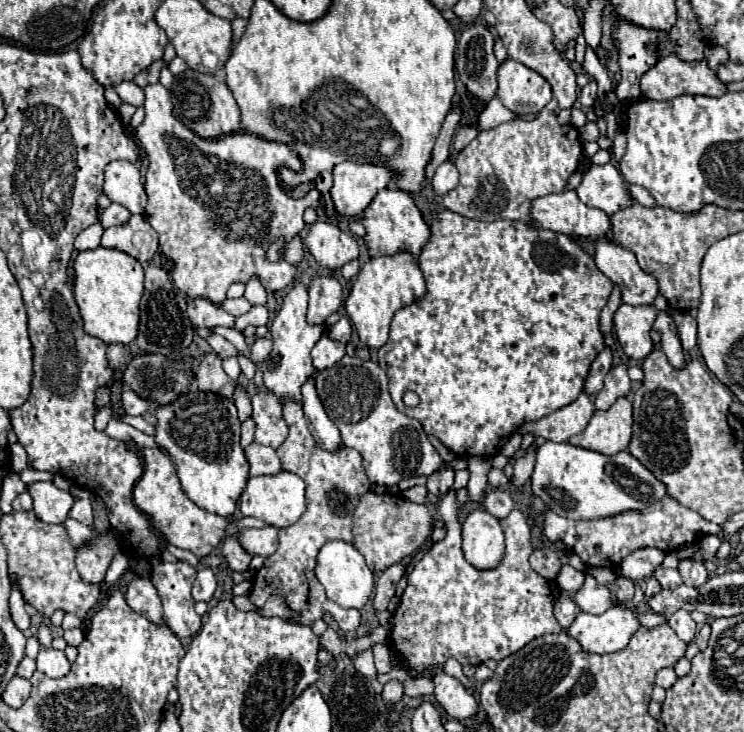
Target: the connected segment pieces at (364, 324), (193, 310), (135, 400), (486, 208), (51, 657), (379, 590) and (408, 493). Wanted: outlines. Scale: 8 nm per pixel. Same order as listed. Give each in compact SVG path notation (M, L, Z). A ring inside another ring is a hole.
M397 252L393 256L377 256L377 258L369 258L359 274L353 280L353 288L345 300L345 308L347 314L351 318L353 328L357 330L357 336L361 340L361 344L369 346L369 348L379 348L387 342L389 336L389 324L393 314L411 304L413 300L423 298L425 294L425 280L423 280L423 272L417 264L417 258L411 252Z
M205 298L189 300L187 314L189 314L189 320L195 328L201 328L201 326L207 326L207 328L215 328L215 326L233 328L235 326L235 316L227 314L221 306L215 306L213 302L209 302Z
M127 388L123 390L123 408L131 416L143 416L145 412L149 412L149 400L137 396L137 392Z
M553 98L535 120L523 122L513 120L507 124L499 124L497 128L483 130L479 136L459 152L455 166L459 170L459 184L443 198L443 206L451 212L457 212L465 218L475 220L521 220L531 224L529 220L529 206L531 200L547 194L557 194L565 190L567 178L577 170L579 158L581 158L581 140L579 132L573 124L559 126L557 124L557 100Z
M43 648L37 656L37 670L49 678L63 678L71 670L71 662L67 660L63 650Z
M395 562L379 576L377 586L375 586L375 600L373 600L375 610L385 610L387 608L389 600L395 594L395 586L401 580L401 576L405 574L405 570L407 570L407 566L403 562Z
M413 486L411 490L405 490L401 492L407 500L415 502L415 504L423 504L425 502L425 496L427 496L427 488L425 486Z

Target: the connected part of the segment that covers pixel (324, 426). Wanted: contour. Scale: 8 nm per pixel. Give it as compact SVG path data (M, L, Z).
M309 378L303 384L301 394L303 394L301 398L303 412L305 412L305 418L315 442L325 450L337 450L341 446L341 436L339 436L337 426L325 414L325 408L315 390L315 378Z

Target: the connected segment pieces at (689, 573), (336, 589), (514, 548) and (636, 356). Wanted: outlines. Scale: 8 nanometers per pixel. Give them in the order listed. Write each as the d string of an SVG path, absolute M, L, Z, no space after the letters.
M693 558L681 560L679 562L679 572L681 572L683 582L687 586L701 586L701 584L705 584L709 580L709 574L707 574L705 566L699 560L693 560Z
M329 540L317 554L315 576L323 584L327 598L337 602L341 608L361 608L373 592L373 572L367 568L365 558L353 548L353 544L343 540Z
M453 494L445 496L439 502L439 514L445 520L447 536L441 542L433 544L431 550L415 564L413 572L407 578L407 588L401 596L401 602L391 618L387 644L403 660L405 668L423 674L429 668L445 664L449 658L457 658L461 664L471 666L479 666L487 660L499 662L521 650L533 638L539 638L547 632L561 632L561 626L553 616L553 594L549 582L529 566L529 554L533 552L533 546L527 520L521 510L513 510L500 521L505 529L505 554L501 564L491 570L477 570L465 560L461 550L461 524L457 522L457 502Z
M657 296L653 304L629 306L621 304L613 316L613 328L623 352L633 360L645 360L653 350L651 328L657 312L667 310L667 300Z

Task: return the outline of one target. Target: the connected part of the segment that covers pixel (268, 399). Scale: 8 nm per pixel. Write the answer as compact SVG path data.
M257 390L251 396L253 420L257 424L255 440L263 446L279 448L287 436L287 424L281 416L281 402L269 390Z

